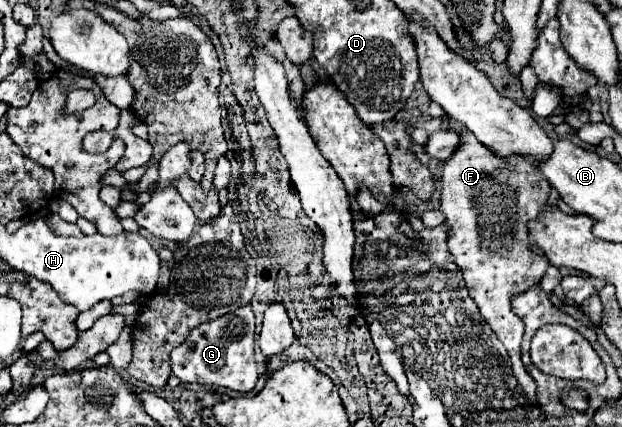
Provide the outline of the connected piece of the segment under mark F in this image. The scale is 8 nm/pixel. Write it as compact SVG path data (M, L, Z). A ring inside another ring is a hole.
M444 119L444 123L448 123L448 131L456 131L462 137L462 145L448 161L444 161L442 171L440 211L446 215L446 225L450 227L448 249L464 275L470 297L476 301L486 323L504 343L520 387L534 401L534 379L526 373L520 361L524 325L512 313L510 297L522 289L530 289L530 285L538 285L550 267L542 255L530 253L528 249L528 221L536 219L546 207L550 183L542 177L534 161L512 157L510 163L504 163L476 141L466 127L450 119Z

